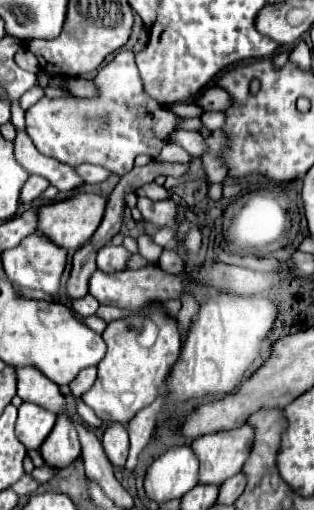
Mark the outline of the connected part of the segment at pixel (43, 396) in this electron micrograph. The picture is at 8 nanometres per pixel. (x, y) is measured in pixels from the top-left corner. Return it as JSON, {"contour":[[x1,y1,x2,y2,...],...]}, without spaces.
{"contour":[[33,367,17,369,17,395,23,401,39,403,41,407,59,413,67,413,65,397,59,393,59,387,41,375,41,371]]}

